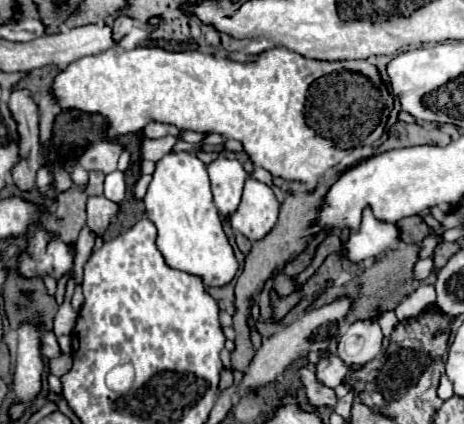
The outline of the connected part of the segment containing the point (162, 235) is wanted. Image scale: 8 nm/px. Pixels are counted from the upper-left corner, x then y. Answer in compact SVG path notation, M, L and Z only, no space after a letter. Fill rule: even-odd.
M170 151L156 161L152 181L142 201L146 205L146 217L158 229L156 245L170 267L198 275L204 279L204 285L214 287L226 285L236 275L238 263L232 245L222 231L218 209L212 201L206 165L196 155L188 151Z

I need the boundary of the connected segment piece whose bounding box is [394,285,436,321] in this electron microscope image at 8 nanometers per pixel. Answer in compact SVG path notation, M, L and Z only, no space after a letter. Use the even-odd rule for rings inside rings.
M420 285L412 295L405 297L401 301L394 312L398 321L404 321L404 319L410 319L424 313L434 303L436 303L434 289L432 287L428 289L428 285Z

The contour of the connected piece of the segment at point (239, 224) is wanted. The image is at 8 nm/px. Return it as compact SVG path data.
M246 177L244 193L238 209L230 213L230 227L248 239L262 239L278 219L278 199L262 181Z

